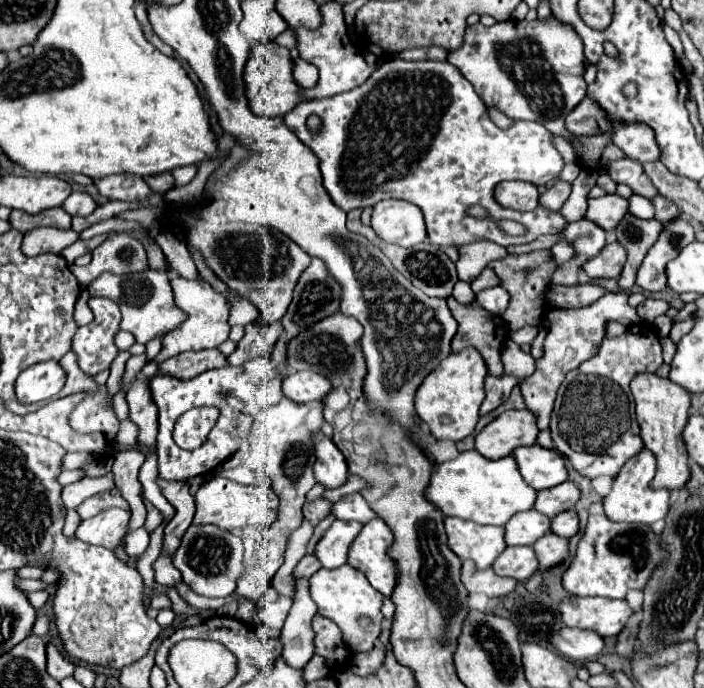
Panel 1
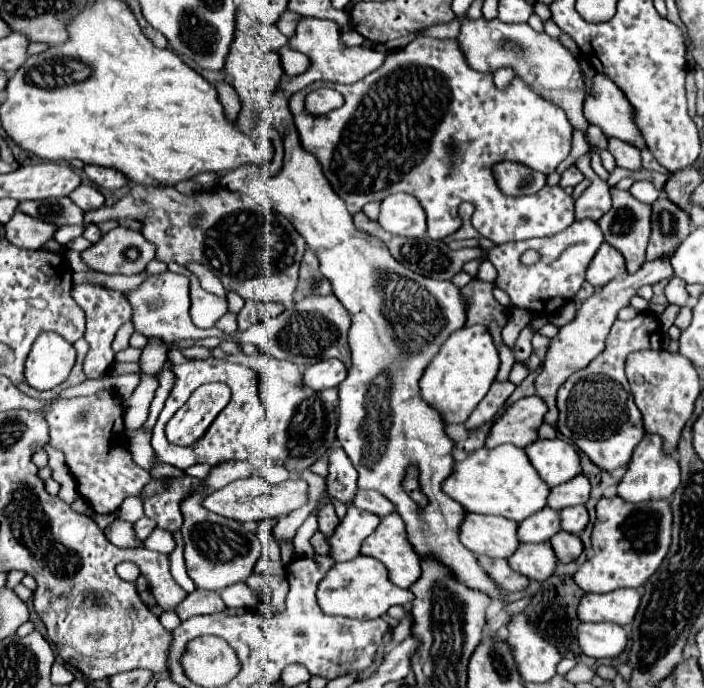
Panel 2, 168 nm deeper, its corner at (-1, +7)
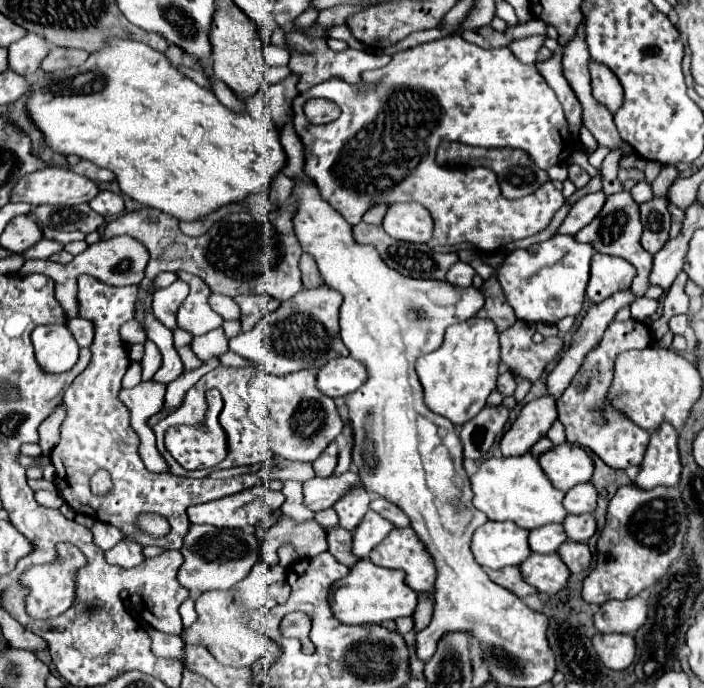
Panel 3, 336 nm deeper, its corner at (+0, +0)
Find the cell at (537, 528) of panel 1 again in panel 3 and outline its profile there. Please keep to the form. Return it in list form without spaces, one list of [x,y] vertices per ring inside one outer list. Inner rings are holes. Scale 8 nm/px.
[[[551,523],[529,531],[529,547],[533,553],[555,553],[561,543],[567,541],[563,525]]]

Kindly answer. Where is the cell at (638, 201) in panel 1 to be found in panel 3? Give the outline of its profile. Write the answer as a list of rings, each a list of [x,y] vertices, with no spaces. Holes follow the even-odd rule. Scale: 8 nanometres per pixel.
[[[641,181],[641,183],[637,183],[633,189],[631,189],[631,197],[641,205],[641,203],[645,203],[645,201],[649,201],[649,199],[653,199],[653,191],[651,191],[651,185],[647,183],[647,181]]]

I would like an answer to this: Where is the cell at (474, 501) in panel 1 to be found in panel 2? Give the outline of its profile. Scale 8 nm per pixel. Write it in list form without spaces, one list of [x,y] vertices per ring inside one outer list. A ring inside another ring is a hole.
[[[512,444],[500,448],[480,448],[468,454],[466,460],[456,462],[454,474],[444,482],[444,492],[458,500],[468,512],[496,514],[522,522],[524,518],[540,512],[550,494],[548,484],[538,476],[526,452]]]

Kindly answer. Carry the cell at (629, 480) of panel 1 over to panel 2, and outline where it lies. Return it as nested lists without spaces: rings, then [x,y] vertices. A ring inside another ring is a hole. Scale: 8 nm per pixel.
[[[646,434],[638,448],[634,450],[634,456],[628,464],[628,472],[622,478],[618,486],[618,496],[626,498],[626,502],[640,502],[640,500],[654,500],[662,498],[668,500],[674,494],[674,488],[680,484],[680,466],[674,454],[664,452],[662,436],[658,434]]]

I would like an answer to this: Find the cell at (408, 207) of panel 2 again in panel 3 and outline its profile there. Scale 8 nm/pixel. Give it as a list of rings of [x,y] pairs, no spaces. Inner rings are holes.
[[[395,203],[385,213],[383,229],[399,241],[427,243],[433,233],[433,219],[419,203]]]

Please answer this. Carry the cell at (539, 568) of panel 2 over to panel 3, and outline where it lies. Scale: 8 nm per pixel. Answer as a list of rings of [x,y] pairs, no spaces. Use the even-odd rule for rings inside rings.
[[[533,553],[529,555],[529,559],[525,559],[525,563],[521,563],[519,571],[525,581],[529,581],[537,591],[547,595],[561,591],[569,579],[569,569],[557,553]]]

